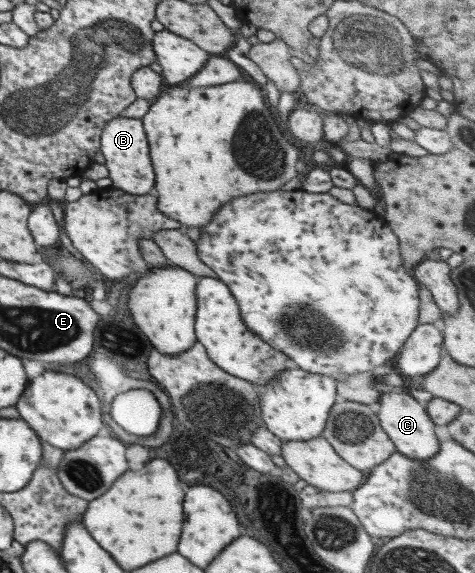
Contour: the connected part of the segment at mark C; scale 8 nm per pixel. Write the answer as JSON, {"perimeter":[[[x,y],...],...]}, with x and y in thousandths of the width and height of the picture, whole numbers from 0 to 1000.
{"perimeter":[[[808,682],[798,689],[796,705],[796,738],[827,773],[832,787],[882,805],[909,798],[922,787],[924,771],[912,752],[914,736],[901,728],[893,709],[878,703],[859,684]]]}

